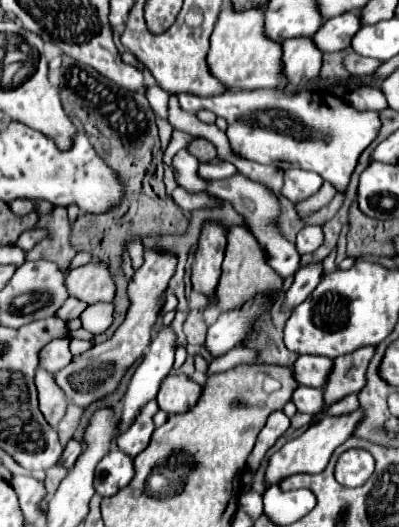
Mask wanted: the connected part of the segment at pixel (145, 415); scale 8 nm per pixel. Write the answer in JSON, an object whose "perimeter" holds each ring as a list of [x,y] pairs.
{"perimeter":[[[152,399],[152,403],[146,403],[146,407],[136,415],[134,425],[130,425],[124,433],[120,433],[120,437],[116,439],[116,447],[130,455],[132,459],[144,451],[150,443],[150,435],[154,431],[154,423],[152,423],[152,415],[158,411],[156,399]]]}

